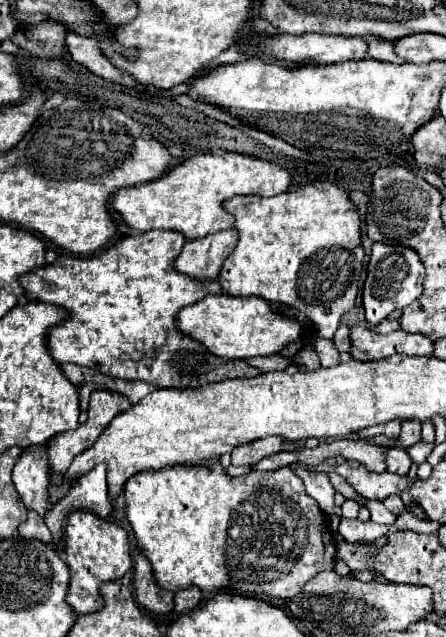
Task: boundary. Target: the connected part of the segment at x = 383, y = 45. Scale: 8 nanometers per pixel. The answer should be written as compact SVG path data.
M372 34L368 36L362 36L366 38L366 44L368 44L368 56L374 58L374 60L384 60L384 62L402 62L396 54L394 54L394 48L392 48L392 42L388 40L380 40Z

